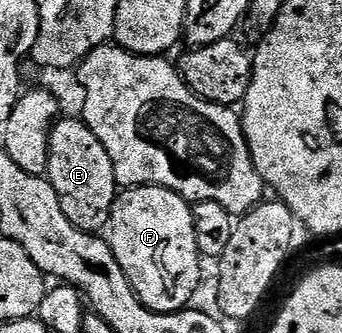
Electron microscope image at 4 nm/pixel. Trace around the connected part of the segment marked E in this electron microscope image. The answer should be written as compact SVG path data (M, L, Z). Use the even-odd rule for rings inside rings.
M61 118L52 129L48 142L48 170L46 178L62 205L62 213L79 231L100 233L112 218L112 207L118 196L114 165L102 142L80 119Z

